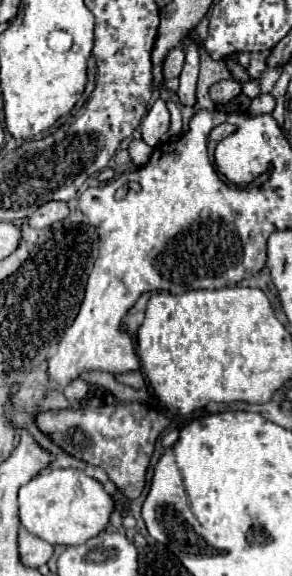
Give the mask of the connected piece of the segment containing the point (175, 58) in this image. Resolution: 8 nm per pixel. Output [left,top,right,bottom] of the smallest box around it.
[164,52,184,78]

